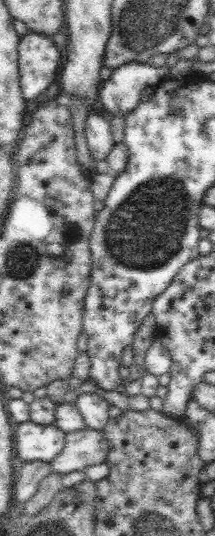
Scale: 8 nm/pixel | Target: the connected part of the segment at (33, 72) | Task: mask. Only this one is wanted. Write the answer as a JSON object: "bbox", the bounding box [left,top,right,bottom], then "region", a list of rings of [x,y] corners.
{"bbox":[17,33,64,99],"region":[[[38,33],[21,37],[17,50],[19,82],[24,99],[42,97],[50,84],[56,81],[64,54],[58,52],[52,39]]]}

